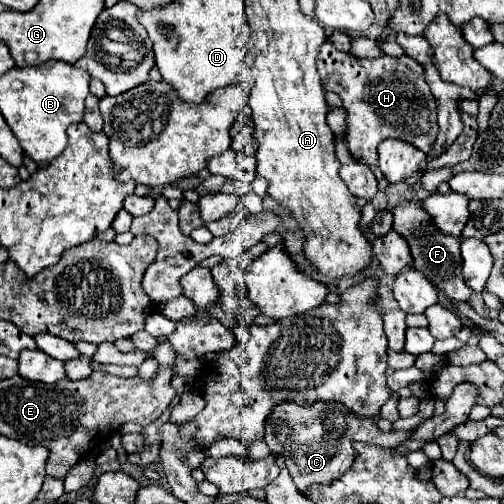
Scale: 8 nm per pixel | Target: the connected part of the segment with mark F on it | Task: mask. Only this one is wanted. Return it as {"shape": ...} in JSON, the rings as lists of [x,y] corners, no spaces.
{"shape":[[[413,201],[397,203],[393,207],[393,231],[407,241],[413,255],[413,267],[419,273],[423,273],[447,297],[455,301],[469,301],[473,291],[465,283],[461,283],[461,255],[459,255],[457,237],[437,229],[429,213],[419,203],[413,203]]]}

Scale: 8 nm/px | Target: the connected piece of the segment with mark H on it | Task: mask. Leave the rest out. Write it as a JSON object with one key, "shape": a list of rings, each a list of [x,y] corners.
{"shape":[[[327,39],[321,45],[317,65],[325,89],[341,97],[343,109],[349,115],[345,139],[353,159],[361,161],[363,165],[377,165],[377,145],[389,137],[407,141],[427,155],[433,151],[439,131],[437,99],[425,81],[425,67],[419,61],[409,55],[357,59],[351,53],[337,51]]]}

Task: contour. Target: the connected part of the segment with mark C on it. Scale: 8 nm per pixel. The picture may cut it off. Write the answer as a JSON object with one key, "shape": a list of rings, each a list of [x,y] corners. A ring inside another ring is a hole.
{"shape":[[[281,403],[275,413],[269,415],[269,421],[265,421],[265,443],[269,449],[285,459],[285,467],[289,469],[297,489],[305,493],[313,485],[329,485],[331,481],[339,479],[355,461],[357,451],[353,449],[353,441],[363,441],[377,447],[397,447],[401,441],[405,441],[409,433],[381,433],[373,421],[357,421],[349,409],[343,405],[313,405],[313,407],[299,407],[293,403]]]}

